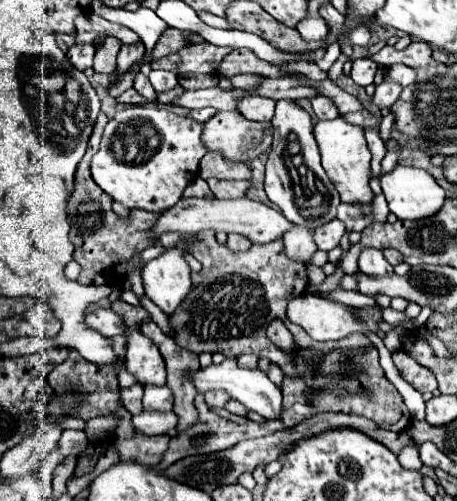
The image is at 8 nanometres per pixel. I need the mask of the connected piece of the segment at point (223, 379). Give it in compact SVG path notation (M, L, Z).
M225 358L221 364L211 364L207 368L201 368L195 376L193 376L195 388L199 392L207 392L207 390L225 390L229 392L231 398L239 400L243 406L247 406L249 410L261 414L263 418L277 418L281 414L281 388L275 386L267 372L263 372L261 368L239 368L235 360Z

